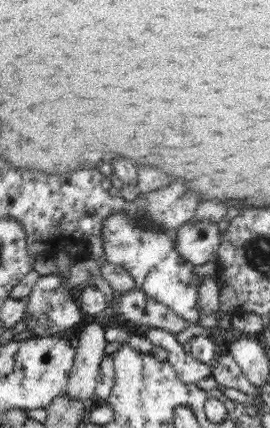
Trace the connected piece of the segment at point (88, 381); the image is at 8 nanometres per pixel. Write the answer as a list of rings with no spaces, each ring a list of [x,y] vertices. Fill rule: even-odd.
[[[95,322],[79,330],[77,337],[80,343],[64,394],[82,403],[94,398],[100,364],[105,356],[103,349],[108,342],[105,341],[103,328]]]

